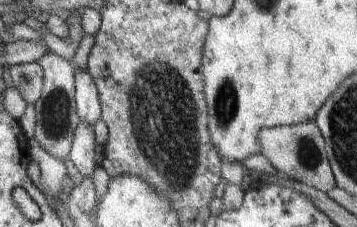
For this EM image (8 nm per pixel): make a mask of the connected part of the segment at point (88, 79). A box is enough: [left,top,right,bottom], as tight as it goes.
[76,70,102,124]

